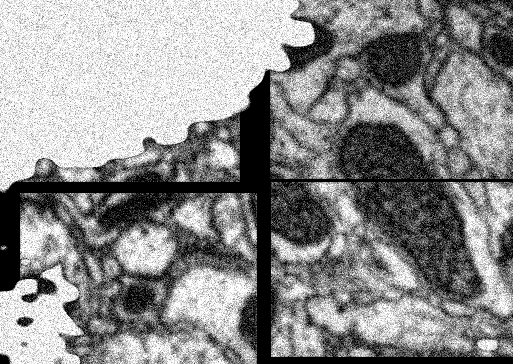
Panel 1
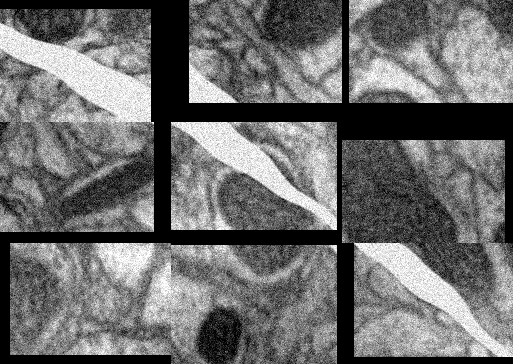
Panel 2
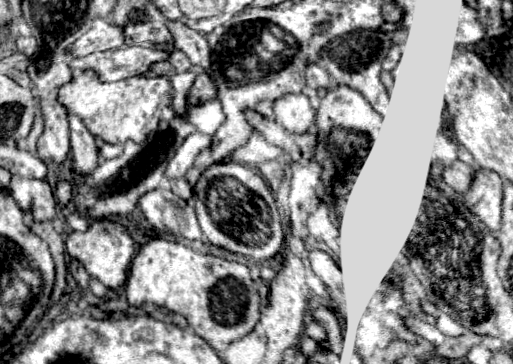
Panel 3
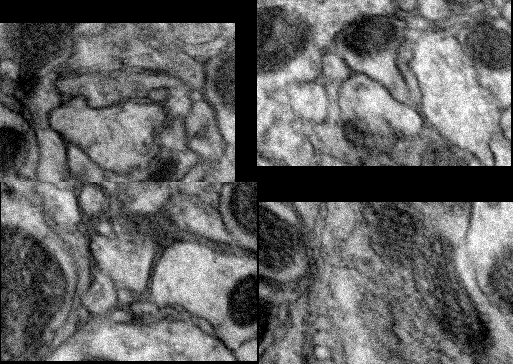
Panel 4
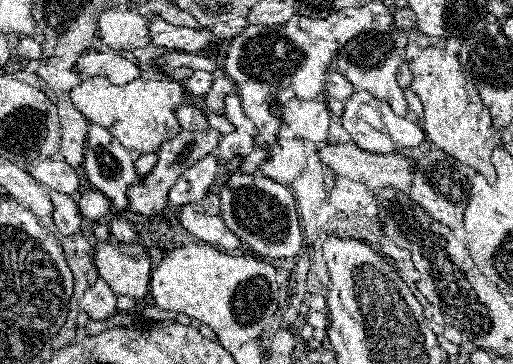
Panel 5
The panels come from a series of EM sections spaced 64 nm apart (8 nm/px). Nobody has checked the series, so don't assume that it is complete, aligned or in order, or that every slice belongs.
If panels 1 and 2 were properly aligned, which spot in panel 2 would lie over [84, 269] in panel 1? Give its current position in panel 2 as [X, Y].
[64, 264]

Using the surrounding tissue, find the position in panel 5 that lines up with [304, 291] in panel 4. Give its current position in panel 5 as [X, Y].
[302, 272]

